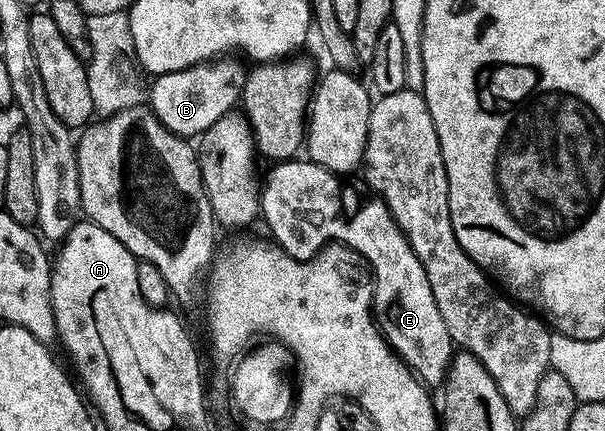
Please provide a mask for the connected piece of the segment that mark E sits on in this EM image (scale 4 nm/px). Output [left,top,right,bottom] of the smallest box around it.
[260,159,453,386]

